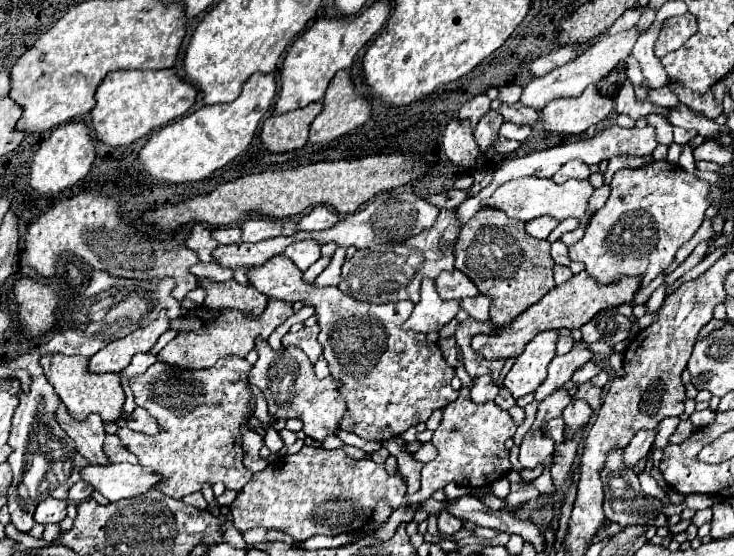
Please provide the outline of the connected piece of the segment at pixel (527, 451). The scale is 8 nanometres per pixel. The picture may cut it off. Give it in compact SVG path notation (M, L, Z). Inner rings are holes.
M531 429L523 443L521 443L521 453L519 453L519 463L527 469L535 469L539 465L549 467L553 463L553 451L555 451L555 441L551 437L539 437L539 429Z

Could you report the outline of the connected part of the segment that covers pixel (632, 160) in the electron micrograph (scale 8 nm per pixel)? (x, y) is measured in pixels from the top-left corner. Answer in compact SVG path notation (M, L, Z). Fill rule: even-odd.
M614 156L609 160L609 166L605 173L603 184L610 184L614 174L622 168L638 168L653 162L653 156Z

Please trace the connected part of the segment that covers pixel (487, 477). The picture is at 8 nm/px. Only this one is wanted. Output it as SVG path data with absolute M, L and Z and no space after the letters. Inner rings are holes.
M461 387L459 391L459 399L449 403L443 409L443 421L441 425L433 431L433 439L431 443L437 447L439 455L429 461L423 471L421 471L421 491L417 491L415 495L407 495L403 505L389 517L389 521L385 525L381 525L375 535L379 539L389 539L399 523L409 523L413 519L413 509L409 511L405 505L413 505L417 507L419 503L423 503L425 499L429 499L437 489L443 489L447 483L455 483L461 487L485 487L491 485L493 481L497 481L499 477L507 475L511 471L511 463L509 463L509 451L505 449L505 441L511 439L517 431L517 425L513 423L511 415L507 411L503 411L497 403L485 403L485 405L477 405L469 399L469 387Z

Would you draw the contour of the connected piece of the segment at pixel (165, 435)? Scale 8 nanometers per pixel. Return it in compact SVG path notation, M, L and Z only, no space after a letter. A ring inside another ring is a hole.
M221 357L221 359L217 361L217 365L211 367L211 369L207 369L207 371L205 371L205 369L203 369L203 371L187 371L187 369L179 369L179 367L169 367L169 365L165 365L165 363L155 363L155 365L151 365L143 375L129 379L131 391L133 391L133 395L135 395L135 403L137 403L139 407L147 409L147 411L159 421L161 433L155 435L155 437L149 437L149 435L135 433L135 431L131 431L131 429L119 429L117 435L121 437L121 443L125 443L125 447L129 447L129 451L139 457L139 465L151 467L157 475L161 475L161 481L155 485L159 491L163 491L165 495L169 495L169 497L173 497L173 499L183 499L183 497L189 495L189 493L201 491L201 487L203 487L205 483L209 483L209 485L213 485L213 483L223 483L227 489L241 491L241 487L251 479L251 471L247 471L247 469L243 467L243 449L241 449L241 433L239 433L239 425L249 419L249 417L247 417L247 413L249 413L249 397L251 397L251 391L249 391L249 387L247 387L247 373L249 373L249 369L251 369L251 365L249 365L245 359L239 359L239 357Z

